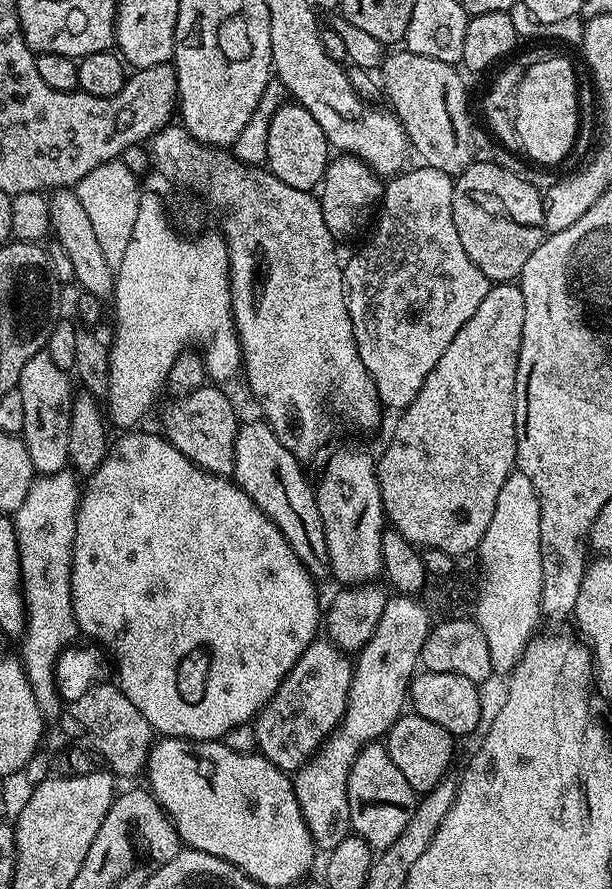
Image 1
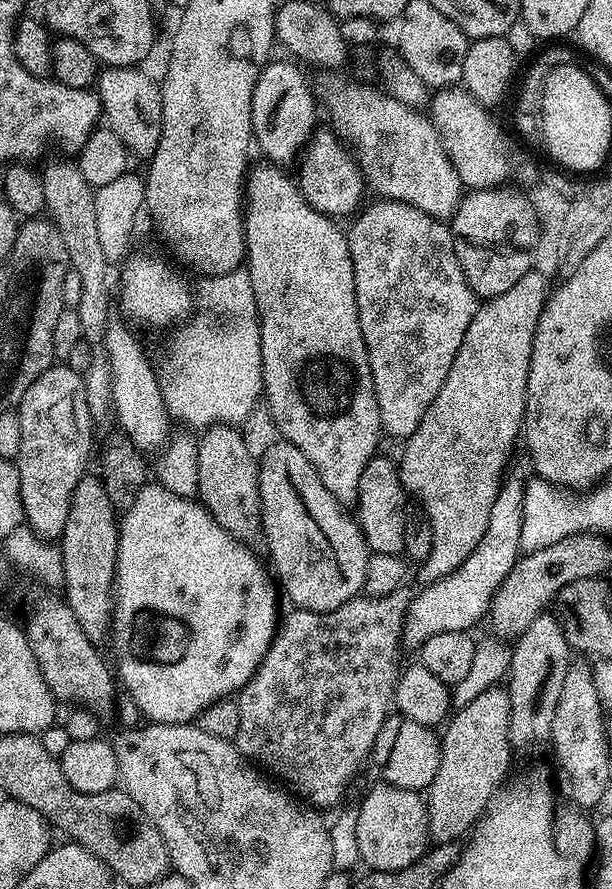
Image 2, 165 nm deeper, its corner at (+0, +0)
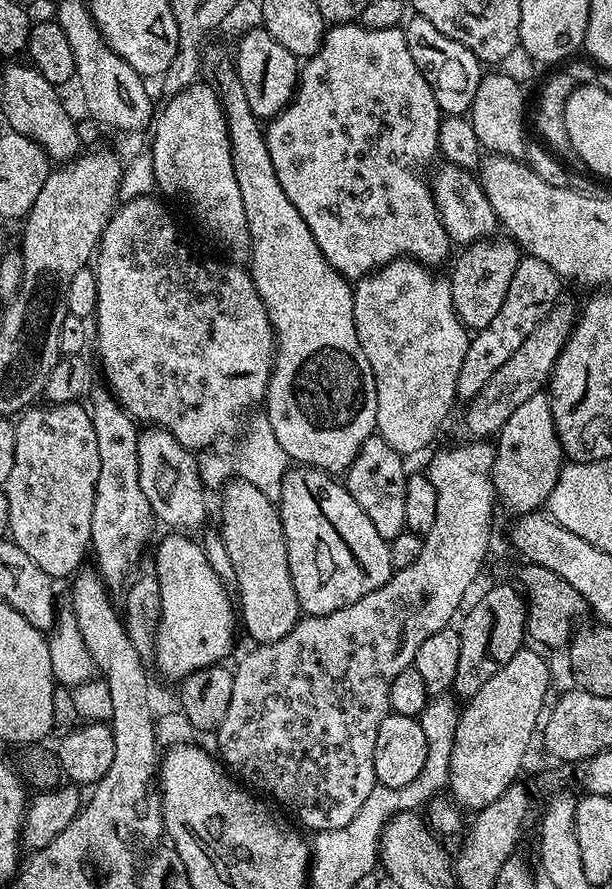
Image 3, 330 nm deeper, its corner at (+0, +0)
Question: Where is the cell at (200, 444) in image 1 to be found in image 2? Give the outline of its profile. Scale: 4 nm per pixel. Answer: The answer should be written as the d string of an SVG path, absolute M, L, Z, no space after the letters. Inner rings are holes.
M216 424L205 429L199 437L198 482L199 501L208 512L236 540L241 540L249 548L256 550L265 543L262 514L260 513L260 491L258 478L260 466L246 448L244 433L239 427L230 424Z

